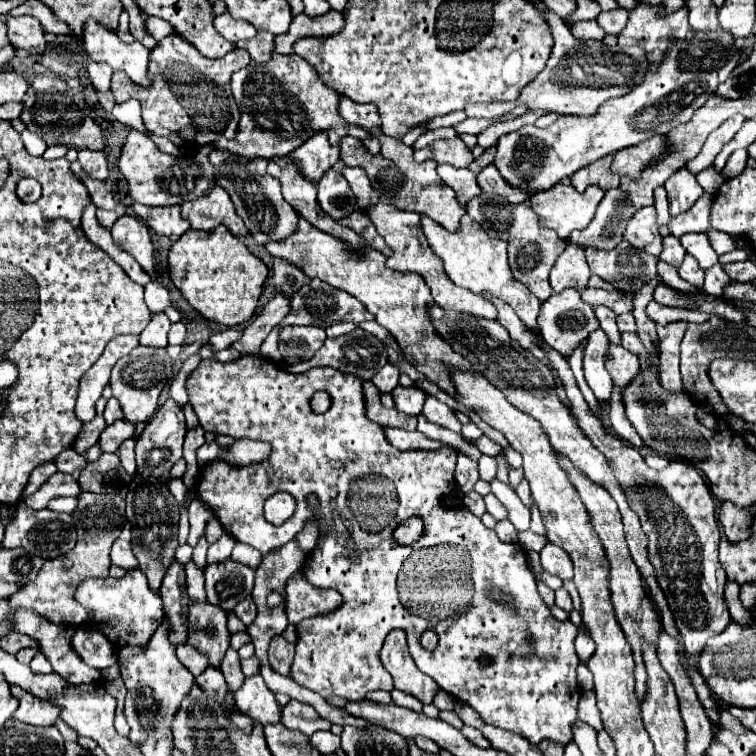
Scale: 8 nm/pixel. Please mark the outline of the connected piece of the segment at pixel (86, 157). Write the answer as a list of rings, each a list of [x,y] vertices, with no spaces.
[[[80,150],[78,160],[92,178],[98,178],[98,180],[108,178],[108,160],[102,150]]]

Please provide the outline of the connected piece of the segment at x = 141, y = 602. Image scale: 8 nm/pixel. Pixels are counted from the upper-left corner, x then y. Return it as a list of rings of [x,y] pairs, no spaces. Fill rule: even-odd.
[[[130,570],[124,578],[86,578],[76,594],[76,602],[88,610],[88,622],[100,626],[100,632],[110,638],[110,642],[118,648],[122,646],[146,646],[152,638],[156,628],[164,620],[162,600],[154,594],[148,584],[146,576],[140,570]]]

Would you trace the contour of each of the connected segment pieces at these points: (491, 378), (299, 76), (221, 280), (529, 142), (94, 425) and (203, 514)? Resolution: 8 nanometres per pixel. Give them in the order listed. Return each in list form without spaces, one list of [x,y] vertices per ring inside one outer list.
[[[438,304],[430,306],[430,318],[432,318],[432,324],[438,330],[438,334],[442,338],[446,338],[446,342],[450,342],[456,352],[460,352],[462,356],[472,360],[474,366],[488,378],[488,382],[492,382],[494,386],[498,386],[502,390],[502,394],[506,396],[506,400],[510,404],[514,404],[518,410],[522,410],[524,414],[536,418],[542,424],[544,432],[548,434],[548,438],[550,438],[552,446],[558,450],[558,454],[564,454],[578,470],[582,470],[582,474],[588,480],[596,482],[598,486],[602,486],[602,488],[606,488],[610,492],[610,496],[616,500],[616,504],[620,508],[620,514],[622,514],[624,532],[626,532],[626,540],[628,540],[628,546],[630,546],[630,552],[632,552],[632,560],[638,566],[644,584],[648,586],[648,594],[652,596],[654,604],[658,606],[658,612],[662,614],[662,626],[664,626],[664,630],[668,634],[678,636],[678,628],[674,626],[674,616],[670,614],[666,594],[662,592],[662,588],[660,588],[660,584],[656,580],[654,566],[648,560],[648,542],[646,542],[646,534],[642,530],[640,518],[628,506],[626,494],[624,494],[622,486],[618,486],[618,480],[616,480],[612,468],[608,466],[604,454],[594,448],[590,438],[586,438],[586,434],[580,430],[580,426],[576,424],[570,410],[566,410],[566,406],[562,406],[562,402],[558,402],[556,382],[554,382],[552,372],[546,366],[542,366],[542,362],[534,354],[530,354],[530,350],[520,348],[518,342],[514,342],[508,336],[508,330],[502,328],[498,322],[478,320],[478,318],[472,318],[470,314],[446,312]]]
[[[274,54],[270,62],[260,66],[252,62],[250,66],[232,74],[230,88],[242,112],[238,136],[230,144],[228,140],[218,140],[214,146],[230,150],[232,154],[242,156],[246,160],[268,160],[274,156],[286,156],[298,146],[302,146],[306,138],[312,138],[318,132],[326,132],[334,146],[344,136],[354,136],[358,140],[366,140],[370,136],[368,130],[364,130],[362,126],[348,124],[338,114],[338,94],[326,88],[314,68],[296,54]]]
[[[226,226],[216,230],[188,230],[168,252],[170,278],[184,298],[208,320],[236,326],[248,322],[258,306],[262,296],[268,266],[254,256],[242,240],[238,240]]]
[[[722,28],[692,34],[688,40],[678,40],[666,52],[662,64],[650,72],[642,84],[622,98],[608,100],[594,116],[566,114],[558,116],[548,128],[522,126],[516,132],[500,136],[494,166],[512,186],[550,190],[562,178],[570,178],[574,172],[602,156],[686,124],[692,114],[706,104],[718,84],[726,82],[738,60],[740,52],[734,46],[734,38]]]
[[[96,416],[96,418],[90,420],[88,424],[82,424],[82,430],[80,430],[80,434],[76,436],[72,448],[82,454],[84,450],[88,450],[90,446],[94,446],[94,444],[98,442],[98,438],[100,438],[100,434],[102,434],[104,428],[106,428],[106,422],[104,422],[102,416]]]
[[[192,500],[192,504],[188,506],[188,514],[190,514],[190,536],[188,536],[188,544],[194,548],[198,544],[198,538],[204,534],[206,522],[212,516],[212,510],[202,502],[202,500]]]

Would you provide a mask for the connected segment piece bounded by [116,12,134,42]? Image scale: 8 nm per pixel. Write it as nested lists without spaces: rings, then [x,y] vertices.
[[[126,12],[120,16],[120,26],[118,26],[118,32],[116,34],[118,34],[118,38],[122,42],[134,42],[134,36],[128,30],[128,14]]]

